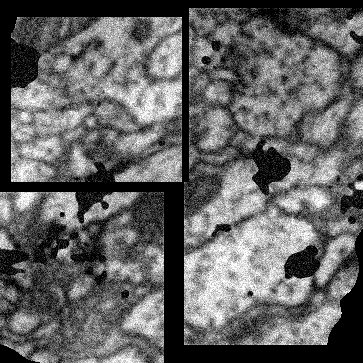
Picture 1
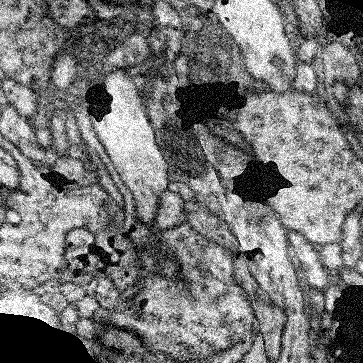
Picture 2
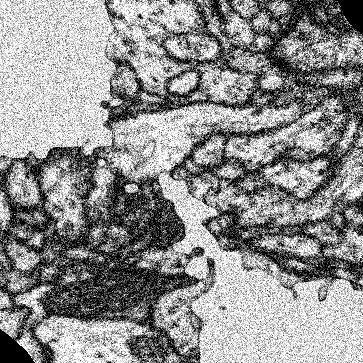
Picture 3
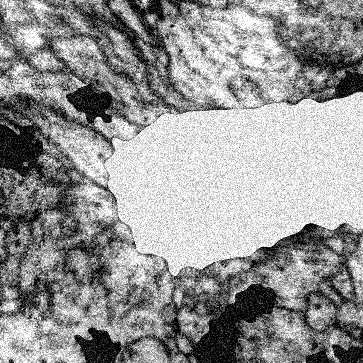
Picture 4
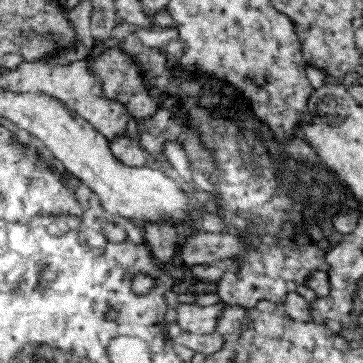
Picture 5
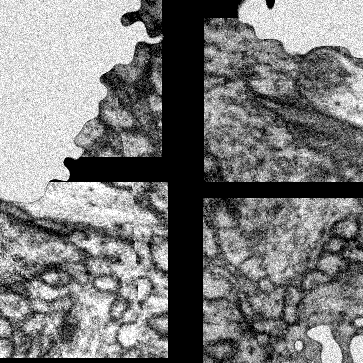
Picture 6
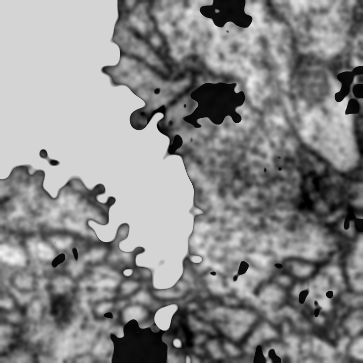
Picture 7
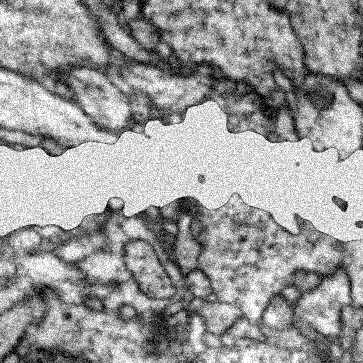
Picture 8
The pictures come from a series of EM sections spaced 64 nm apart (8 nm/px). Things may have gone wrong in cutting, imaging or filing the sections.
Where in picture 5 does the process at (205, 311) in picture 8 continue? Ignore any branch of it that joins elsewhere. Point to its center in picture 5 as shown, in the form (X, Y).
(201, 320)

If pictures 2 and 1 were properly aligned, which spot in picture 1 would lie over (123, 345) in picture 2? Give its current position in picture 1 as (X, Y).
(277, 20)

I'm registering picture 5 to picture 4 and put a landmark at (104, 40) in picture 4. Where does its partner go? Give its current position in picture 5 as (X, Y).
(120, 49)

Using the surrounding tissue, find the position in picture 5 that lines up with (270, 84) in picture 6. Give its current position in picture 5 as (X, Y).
(272, 104)

